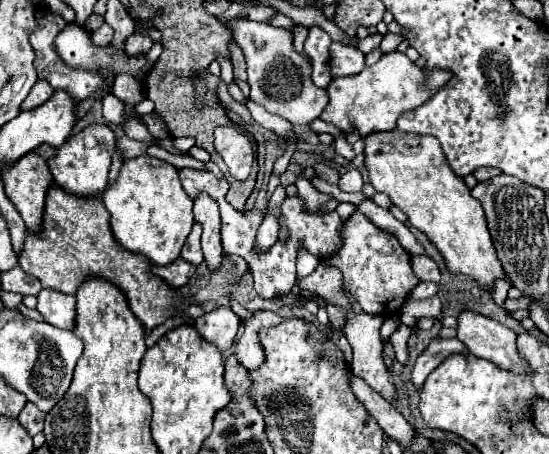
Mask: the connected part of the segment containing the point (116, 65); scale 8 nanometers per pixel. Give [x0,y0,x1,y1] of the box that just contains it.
[56,24,144,74]

